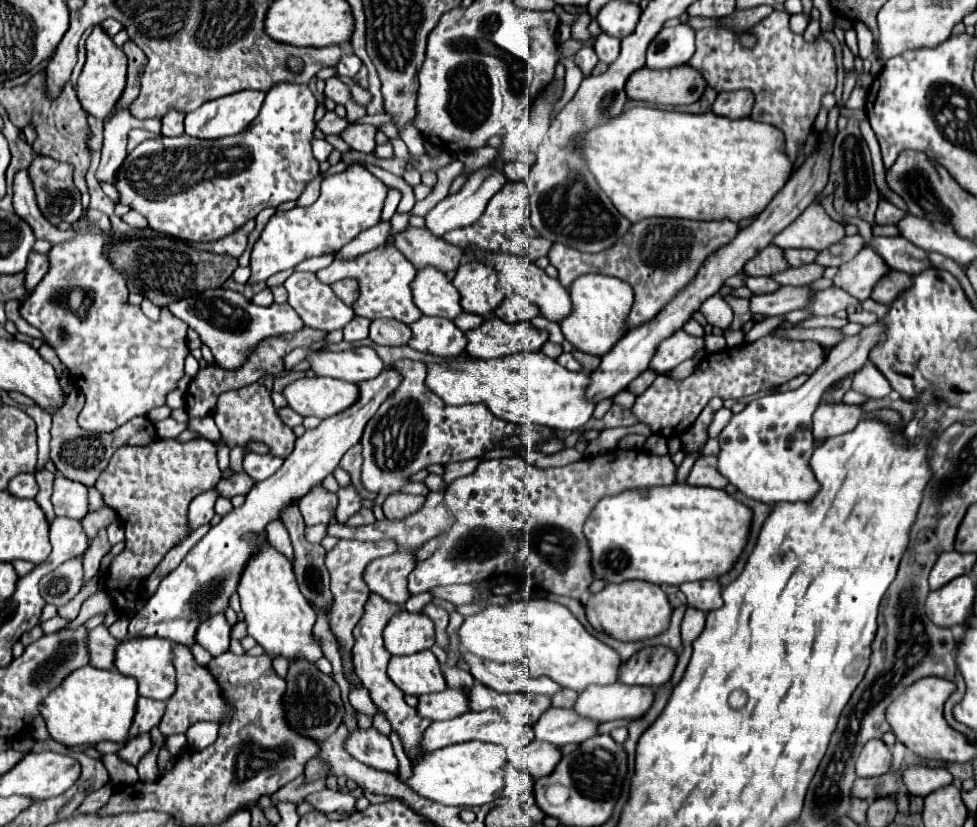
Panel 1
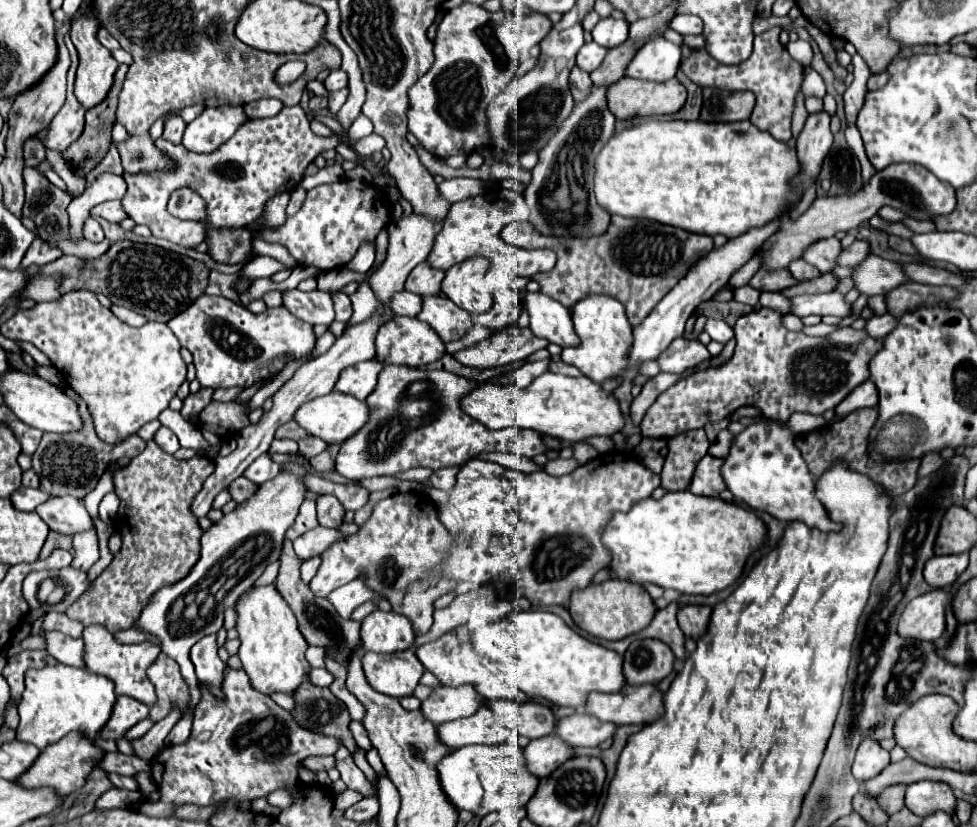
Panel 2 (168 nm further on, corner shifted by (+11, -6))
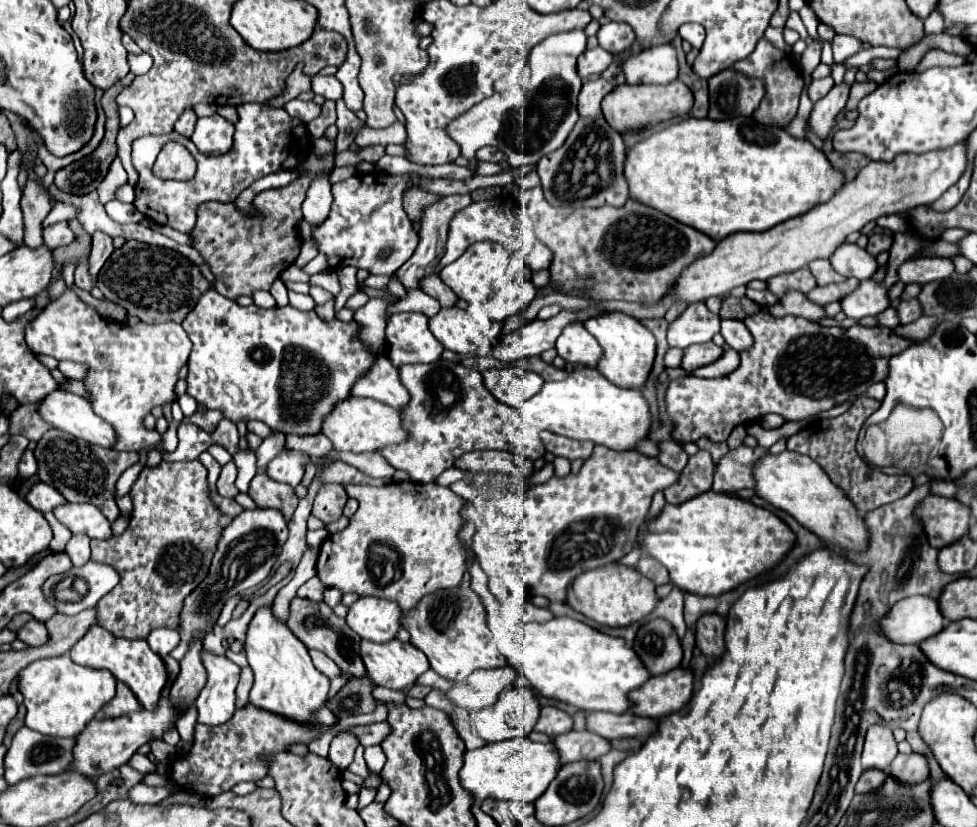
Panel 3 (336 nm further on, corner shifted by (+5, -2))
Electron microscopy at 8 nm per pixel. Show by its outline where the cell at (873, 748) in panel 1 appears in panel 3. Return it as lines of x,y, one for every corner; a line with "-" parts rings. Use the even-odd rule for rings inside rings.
872,725
868,729
866,743
864,743
862,767
886,771
896,755
898,755
898,749
896,749
896,741
892,737
892,731
882,725

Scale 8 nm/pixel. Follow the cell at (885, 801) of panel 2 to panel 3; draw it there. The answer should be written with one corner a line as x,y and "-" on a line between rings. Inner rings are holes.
898,753
896,759
890,763
888,775
902,785
918,785
918,783
928,779
930,771
928,771
928,763
922,755
918,755
918,753
910,753
910,755

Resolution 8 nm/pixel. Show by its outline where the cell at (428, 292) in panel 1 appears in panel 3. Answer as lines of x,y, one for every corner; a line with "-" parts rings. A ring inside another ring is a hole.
442,307
438,315
430,319
430,331
444,345
444,349
456,353
474,353
476,337
480,335
478,323
466,309
460,307

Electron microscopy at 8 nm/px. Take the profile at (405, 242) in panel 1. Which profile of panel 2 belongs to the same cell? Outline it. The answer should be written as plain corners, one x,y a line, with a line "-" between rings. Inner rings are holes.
420,263
414,267
410,277
406,279
406,289
416,295
440,295
440,281
444,279
442,271
428,267
428,263

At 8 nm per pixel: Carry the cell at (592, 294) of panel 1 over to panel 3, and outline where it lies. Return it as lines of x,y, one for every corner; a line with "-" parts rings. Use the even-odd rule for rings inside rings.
602,313
602,315
594,315
590,319
584,321
584,327
588,333
592,333
596,337
596,341
602,347
602,357
596,365
596,369
612,383
616,383
618,387
626,387
626,389
638,389
654,363
654,355
656,355
656,339
654,335
634,317
626,315
626,313

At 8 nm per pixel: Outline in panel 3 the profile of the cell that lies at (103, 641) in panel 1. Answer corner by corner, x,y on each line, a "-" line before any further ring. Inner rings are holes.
28,621
22,629
18,629
18,639
32,645
32,647
38,647
38,645
46,643
46,639
50,639
50,637
46,635
46,625
44,623

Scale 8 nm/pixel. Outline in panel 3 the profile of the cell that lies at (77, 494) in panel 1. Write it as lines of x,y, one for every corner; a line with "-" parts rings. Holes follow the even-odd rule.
64,503
52,513
62,525
68,525
72,533
84,533
90,539
108,539
112,535
108,519
90,503

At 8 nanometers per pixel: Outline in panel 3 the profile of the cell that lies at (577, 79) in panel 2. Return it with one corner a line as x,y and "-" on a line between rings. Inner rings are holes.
602,77
586,81
582,85
580,95
578,95
578,113
580,113
580,117
600,117
602,115
600,103
602,103
602,99
612,89
614,89
614,85
608,83
608,81
604,81

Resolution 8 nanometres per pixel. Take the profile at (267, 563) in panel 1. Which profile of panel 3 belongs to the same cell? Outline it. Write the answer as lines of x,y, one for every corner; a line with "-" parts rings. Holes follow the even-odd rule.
264,605
256,611
248,625
244,647
248,665
254,671
250,701
262,709
290,717
294,721
312,723
312,711
322,707
328,699
330,679
314,667
308,655
308,647
300,643
298,637
292,635
292,631
286,627
286,623
274,615
272,605

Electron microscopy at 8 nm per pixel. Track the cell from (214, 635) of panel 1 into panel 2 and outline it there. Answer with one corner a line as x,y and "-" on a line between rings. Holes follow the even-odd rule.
206,635
192,647
190,659
196,667
198,683
200,687
206,687
216,701
224,701
222,693
222,681
224,681
224,671
226,663
218,659
218,645
216,645
216,635

